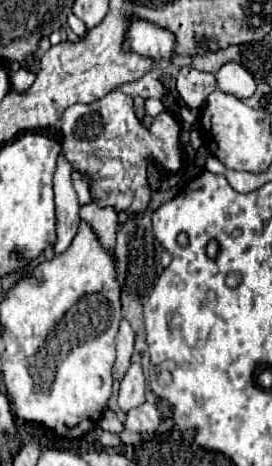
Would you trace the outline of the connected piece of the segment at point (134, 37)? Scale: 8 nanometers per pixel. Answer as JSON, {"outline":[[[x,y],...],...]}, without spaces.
{"outline":[[[129,17],[123,51],[139,53],[141,57],[153,59],[157,65],[167,65],[173,61],[175,35],[151,21]]]}

